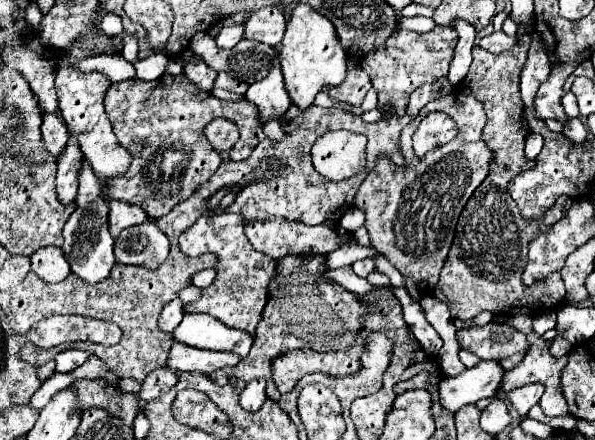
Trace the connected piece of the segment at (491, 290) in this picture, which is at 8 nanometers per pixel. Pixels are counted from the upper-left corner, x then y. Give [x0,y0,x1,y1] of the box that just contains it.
[433,28,575,320]

